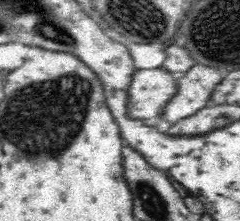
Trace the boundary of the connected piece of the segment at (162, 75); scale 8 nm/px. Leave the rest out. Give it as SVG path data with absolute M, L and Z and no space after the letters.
M166 68L137 69L133 81L130 83L130 89L128 89L128 98L130 98L130 101L128 101L128 114L132 118L145 120L148 126L158 126L156 125L158 117L166 119L163 114L164 109L172 101L172 97L176 97L178 83L179 77L177 73Z

